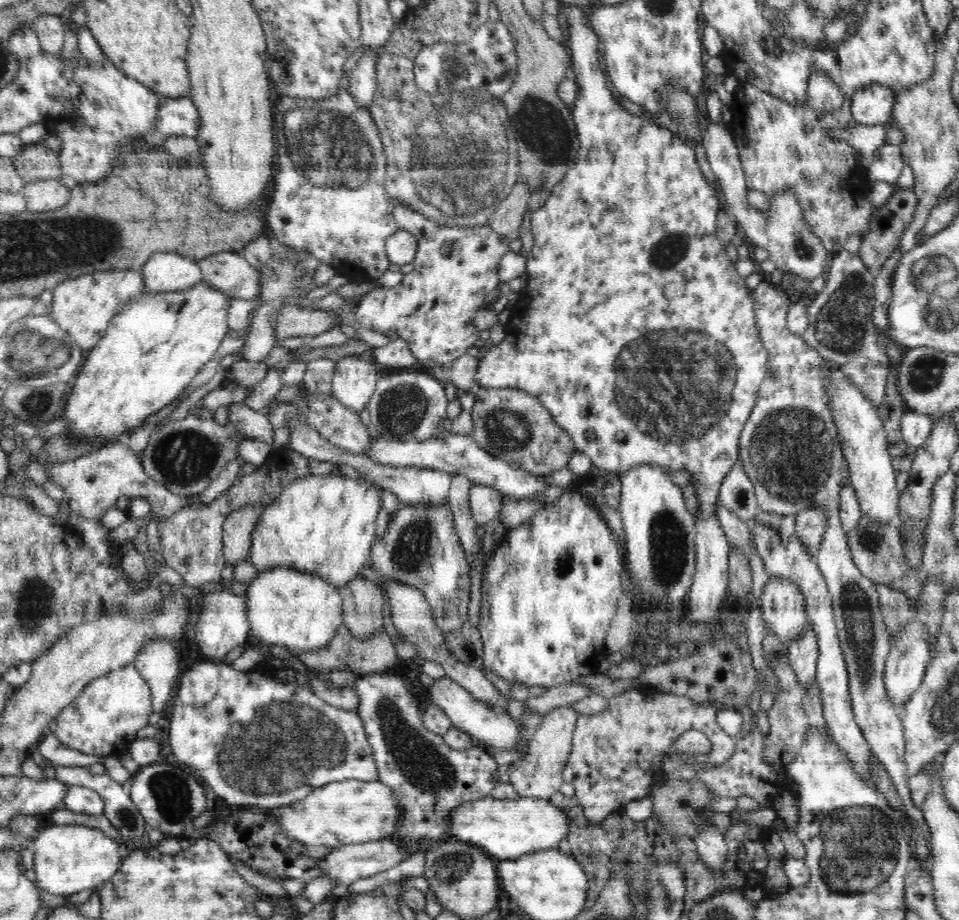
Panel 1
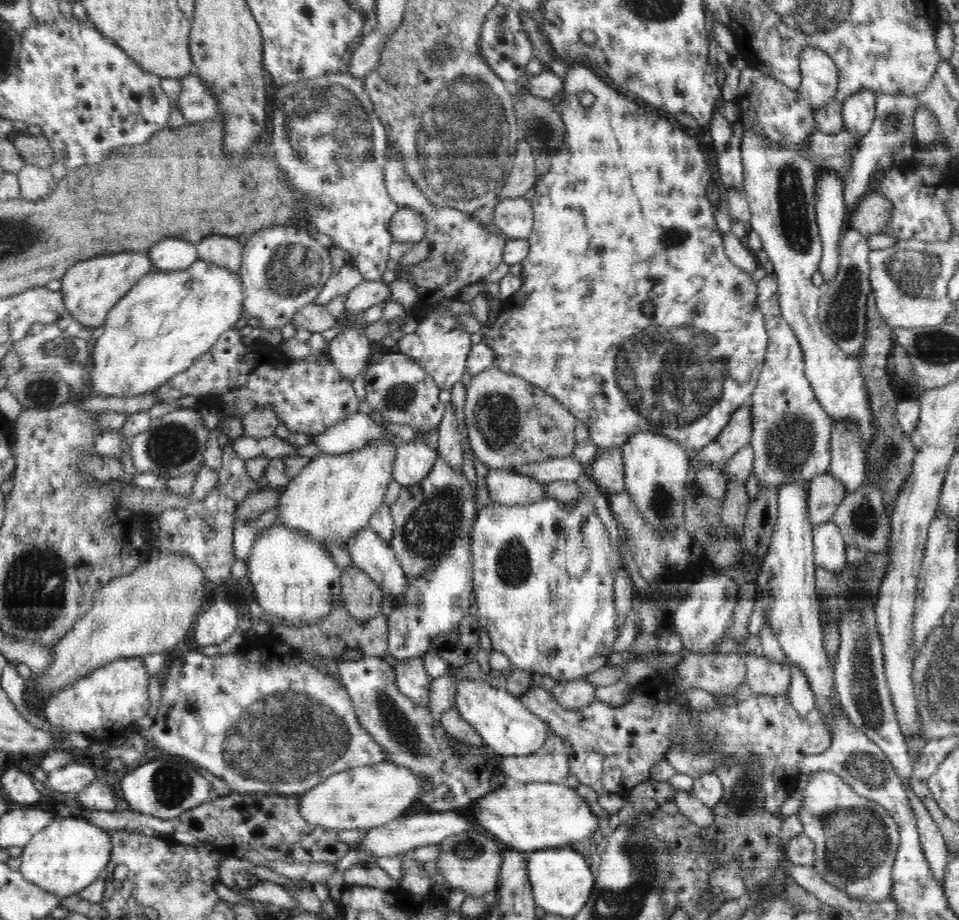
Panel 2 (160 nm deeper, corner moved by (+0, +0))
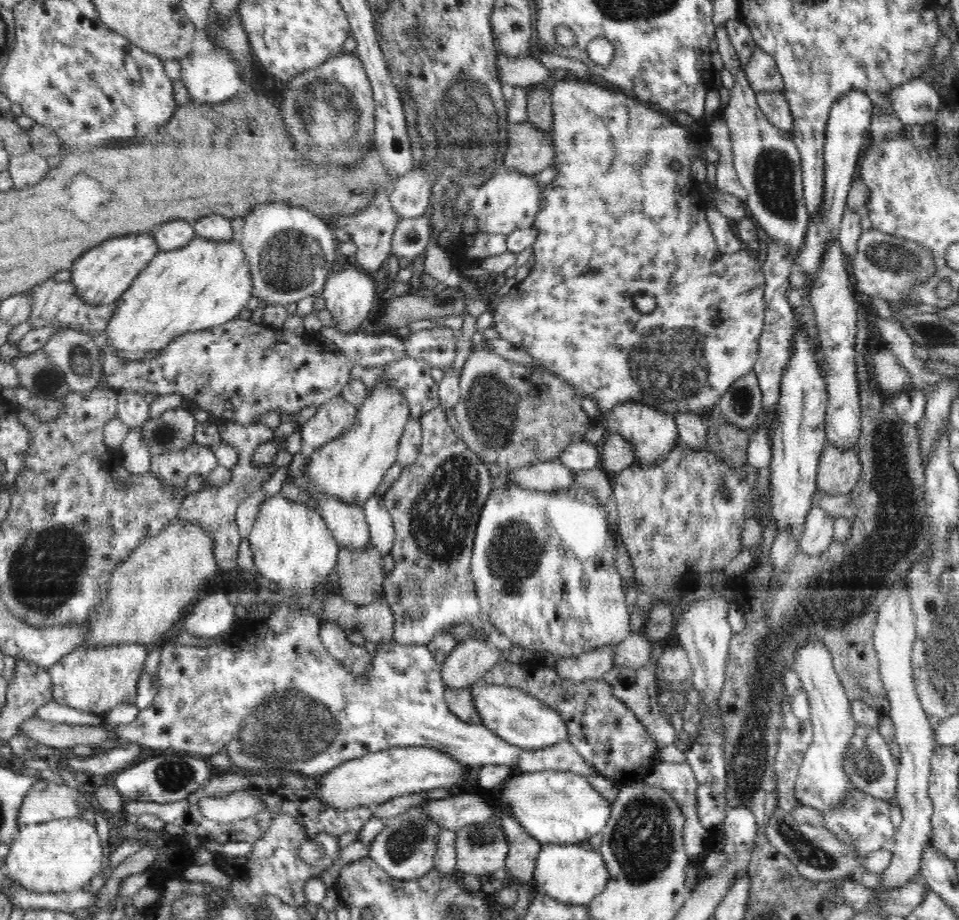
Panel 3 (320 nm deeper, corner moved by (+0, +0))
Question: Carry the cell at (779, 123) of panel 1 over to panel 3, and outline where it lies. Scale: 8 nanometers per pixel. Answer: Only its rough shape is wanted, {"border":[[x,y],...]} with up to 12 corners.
{"border":[[754,47],[744,70],[754,92],[780,92],[772,55]]}

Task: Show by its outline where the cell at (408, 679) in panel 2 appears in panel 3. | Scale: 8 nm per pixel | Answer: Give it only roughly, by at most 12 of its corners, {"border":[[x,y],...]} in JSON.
{"border":[[312,609],[163,643],[114,738],[323,776],[392,747],[470,768],[524,750],[445,701],[427,645],[365,677]]}

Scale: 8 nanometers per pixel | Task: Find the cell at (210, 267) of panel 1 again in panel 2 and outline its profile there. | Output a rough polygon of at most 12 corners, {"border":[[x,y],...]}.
{"border":[[210,233],[197,242],[200,259],[240,278],[242,247]]}

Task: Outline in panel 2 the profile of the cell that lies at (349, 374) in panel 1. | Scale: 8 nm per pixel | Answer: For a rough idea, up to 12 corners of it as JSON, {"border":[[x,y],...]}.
{"border":[[344,310],[346,327],[330,340],[328,358],[338,373],[354,379],[370,366],[363,314]]}

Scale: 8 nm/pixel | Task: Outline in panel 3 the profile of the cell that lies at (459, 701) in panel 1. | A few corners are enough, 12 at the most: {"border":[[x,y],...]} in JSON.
{"border":[[471,684],[482,724],[522,750],[566,742],[562,715],[522,689]]}

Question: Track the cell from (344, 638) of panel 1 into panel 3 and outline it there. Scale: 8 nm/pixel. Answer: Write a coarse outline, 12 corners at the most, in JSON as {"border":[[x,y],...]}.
{"border":[[327,595],[321,621],[358,629],[376,644],[394,638],[384,596],[366,606]]}

